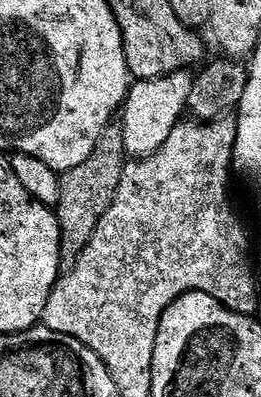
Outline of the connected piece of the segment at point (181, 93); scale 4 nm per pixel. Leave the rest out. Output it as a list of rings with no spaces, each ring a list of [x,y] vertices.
[[[181,70],[156,80],[135,81],[126,93],[120,111],[124,148],[131,159],[150,158],[172,136],[172,128],[183,121],[187,113],[188,96],[192,93],[194,74]]]

